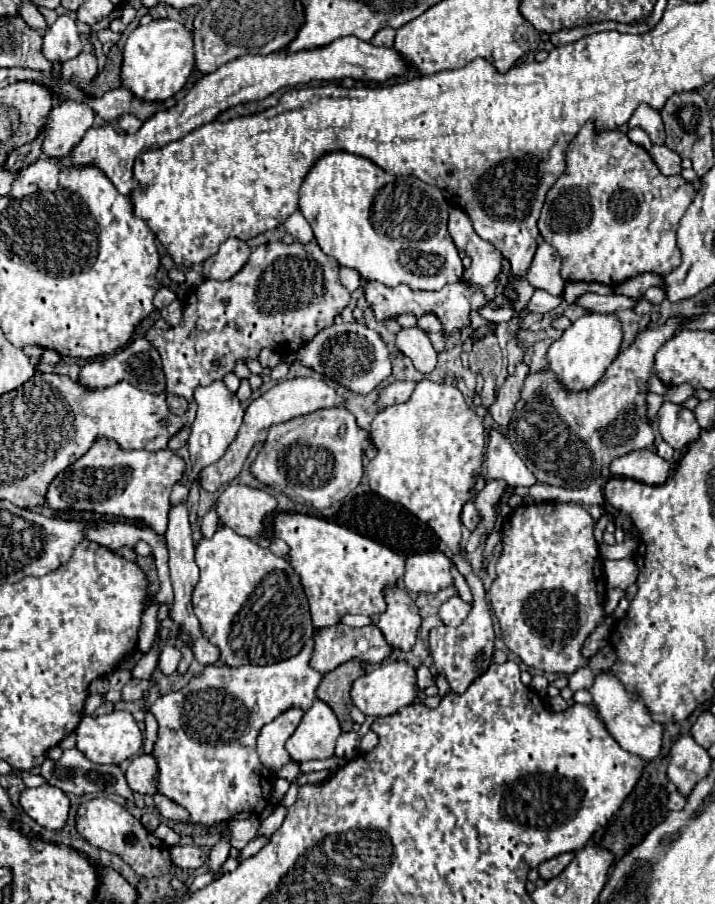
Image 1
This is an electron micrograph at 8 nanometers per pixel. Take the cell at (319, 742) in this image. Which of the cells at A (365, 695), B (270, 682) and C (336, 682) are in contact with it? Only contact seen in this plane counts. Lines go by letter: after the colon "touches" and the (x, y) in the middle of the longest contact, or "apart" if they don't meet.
A: apart
B: touches (311, 704)
C: touches (331, 710)

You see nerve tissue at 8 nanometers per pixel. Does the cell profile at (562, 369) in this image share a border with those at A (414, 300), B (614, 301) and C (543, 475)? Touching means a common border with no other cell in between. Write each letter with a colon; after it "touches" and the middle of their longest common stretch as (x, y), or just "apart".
A: apart
B: touches (600, 312)
C: touches (584, 388)

